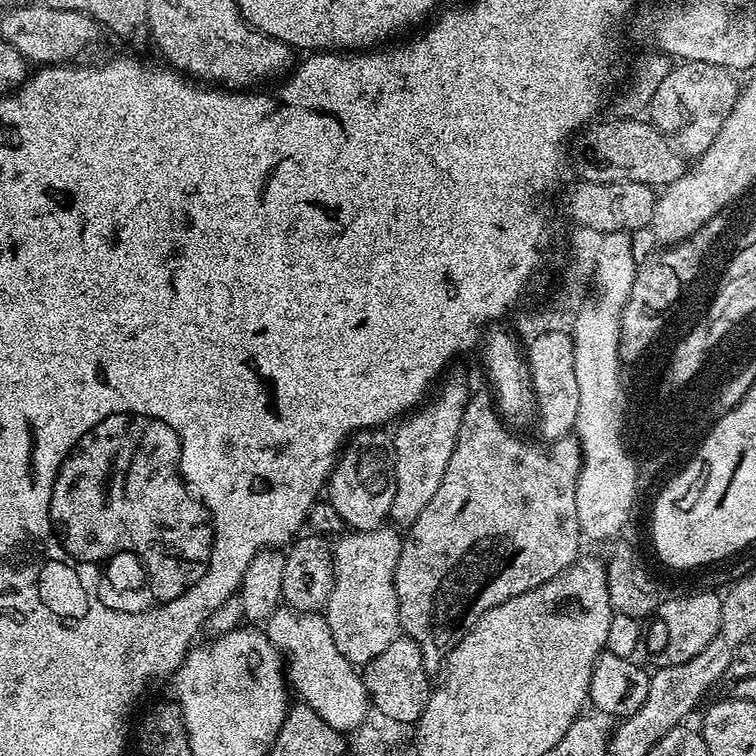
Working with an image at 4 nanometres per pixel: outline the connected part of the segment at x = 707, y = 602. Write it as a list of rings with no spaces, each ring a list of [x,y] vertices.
[[[692,592],[689,596],[676,596],[673,600],[668,600],[668,598],[661,599],[659,603],[659,608],[655,611],[654,615],[651,617],[650,623],[652,625],[647,625],[646,635],[642,640],[643,651],[648,651],[648,656],[653,660],[653,665],[656,668],[665,668],[666,666],[678,666],[678,662],[690,662],[690,658],[694,658],[694,654],[699,654],[702,649],[710,643],[710,638],[714,638],[718,634],[718,626],[722,622],[722,606],[720,605],[720,596],[717,593],[712,592]]]

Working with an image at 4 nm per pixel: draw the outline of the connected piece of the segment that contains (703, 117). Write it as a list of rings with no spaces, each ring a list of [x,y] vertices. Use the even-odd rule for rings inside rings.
[[[693,60],[673,67],[659,83],[658,90],[646,107],[647,119],[672,141],[677,152],[685,158],[698,158],[710,150],[710,142],[718,138],[726,114],[740,95],[741,85],[729,69]],[[680,67],[680,68],[678,68]],[[692,156],[692,157],[691,157]]]

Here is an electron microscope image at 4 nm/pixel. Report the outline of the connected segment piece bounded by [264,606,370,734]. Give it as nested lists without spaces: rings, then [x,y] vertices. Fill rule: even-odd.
[[[281,606],[265,621],[264,633],[268,640],[285,656],[287,660],[286,674],[295,693],[297,690],[300,694],[299,699],[308,704],[328,726],[345,734],[355,731],[370,709],[368,692],[365,689],[361,673],[355,668],[355,665],[342,656],[334,645],[327,617],[320,612],[295,612],[287,606]]]

